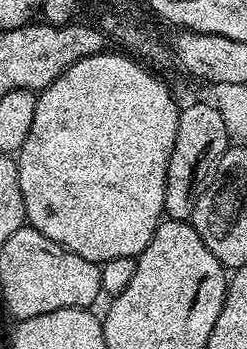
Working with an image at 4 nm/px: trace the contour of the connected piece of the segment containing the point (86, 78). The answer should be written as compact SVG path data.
M104 51L97 55L89 55L89 59L81 59L81 63L73 63L73 67L69 67L48 89L42 90L36 96L33 127L29 127L29 135L17 154L21 195L25 199L25 211L27 212L26 224L32 229L41 231L41 235L53 239L53 243L73 251L73 255L81 255L81 259L89 259L96 263L109 259L138 258L139 253L145 251L145 247L149 247L149 239L153 239L155 228L159 226L160 221L164 220L167 168L169 167L169 155L173 155L173 143L177 139L180 110L180 106L175 105L174 95L167 90L166 83L161 78L154 77L150 73L152 70L146 64L140 63L134 56L128 55L126 52L111 52Z

